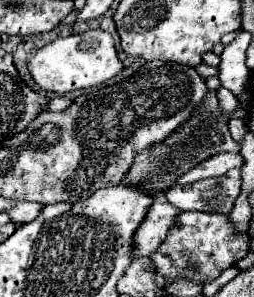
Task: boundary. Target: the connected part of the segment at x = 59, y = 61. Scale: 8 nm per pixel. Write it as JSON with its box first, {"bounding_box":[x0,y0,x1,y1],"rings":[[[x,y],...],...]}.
{"bounding_box":[28,30,124,94],"rings":[[[86,30],[78,36],[66,36],[58,38],[46,46],[42,46],[34,58],[28,62],[28,70],[34,78],[34,82],[46,90],[56,94],[68,94],[74,90],[84,90],[96,84],[102,84],[116,76],[124,64],[118,58],[118,52],[114,48],[114,38],[104,30]]]}

